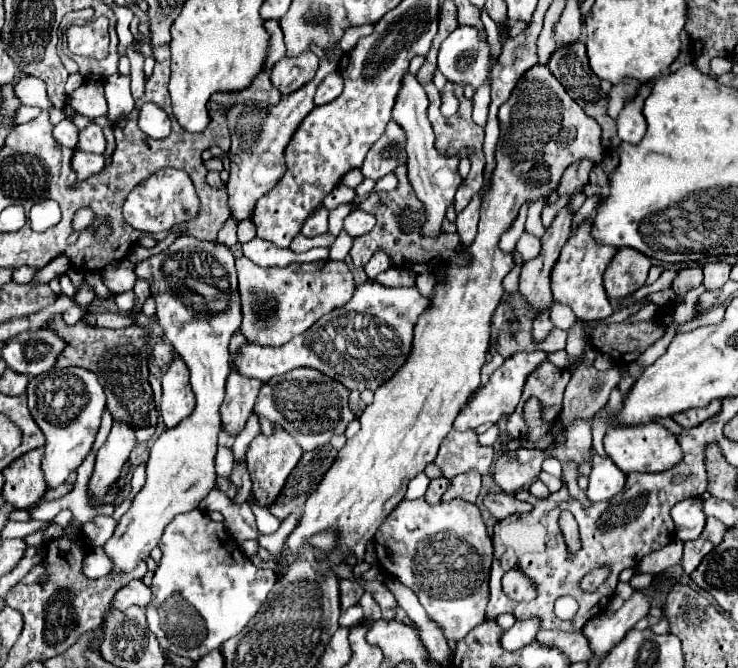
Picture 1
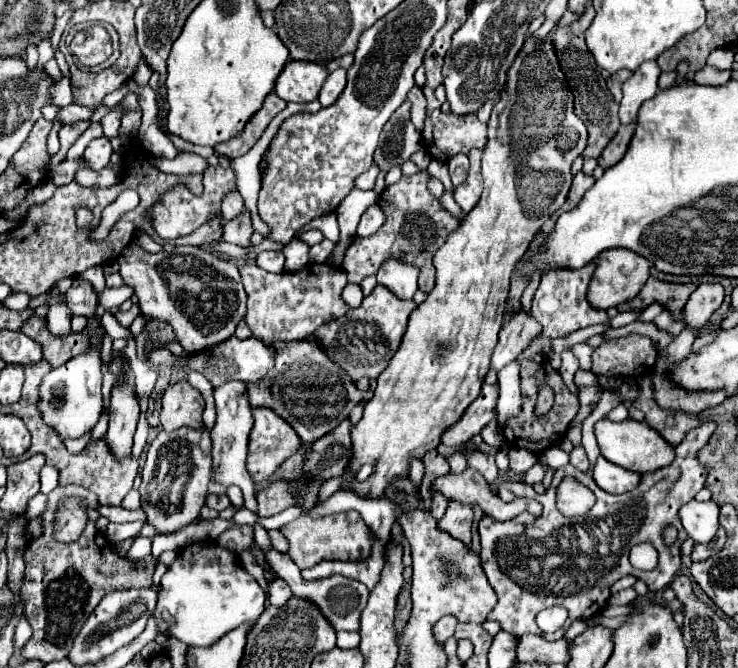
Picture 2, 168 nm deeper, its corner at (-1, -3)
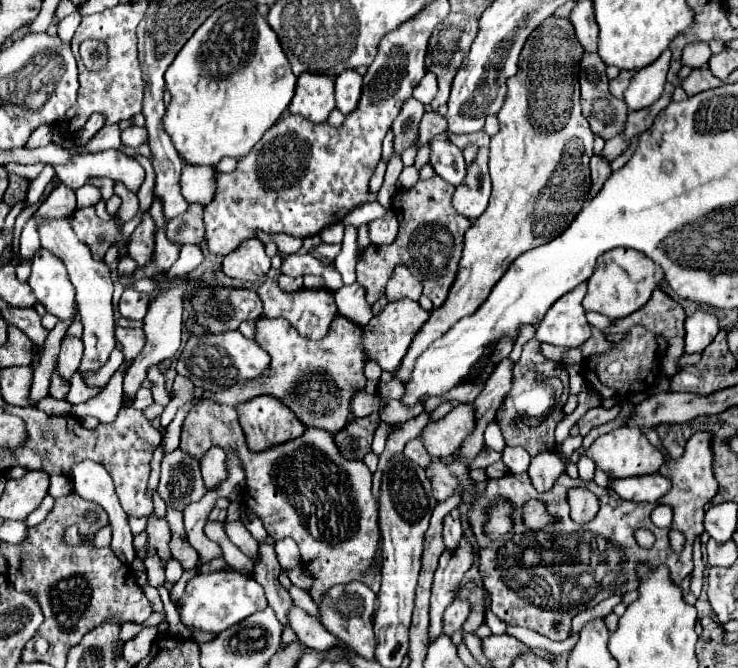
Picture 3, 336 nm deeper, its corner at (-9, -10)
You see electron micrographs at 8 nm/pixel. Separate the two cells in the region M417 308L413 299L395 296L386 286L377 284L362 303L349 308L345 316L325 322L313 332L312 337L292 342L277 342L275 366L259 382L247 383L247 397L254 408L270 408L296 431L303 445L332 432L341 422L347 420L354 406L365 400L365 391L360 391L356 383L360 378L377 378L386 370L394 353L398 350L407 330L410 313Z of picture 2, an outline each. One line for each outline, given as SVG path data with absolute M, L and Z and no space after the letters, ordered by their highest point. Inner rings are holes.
M377 284L362 303L349 308L345 316L325 322L313 332L312 338L339 368L357 383L360 378L377 378L386 370L407 330L410 313L417 308L413 299L395 296L386 286Z
M315 339L292 342L277 342L275 366L259 382L247 383L247 397L254 408L270 408L296 431L303 445L332 432L347 420L354 406L365 400L365 391L360 391L350 376L337 363L326 356Z

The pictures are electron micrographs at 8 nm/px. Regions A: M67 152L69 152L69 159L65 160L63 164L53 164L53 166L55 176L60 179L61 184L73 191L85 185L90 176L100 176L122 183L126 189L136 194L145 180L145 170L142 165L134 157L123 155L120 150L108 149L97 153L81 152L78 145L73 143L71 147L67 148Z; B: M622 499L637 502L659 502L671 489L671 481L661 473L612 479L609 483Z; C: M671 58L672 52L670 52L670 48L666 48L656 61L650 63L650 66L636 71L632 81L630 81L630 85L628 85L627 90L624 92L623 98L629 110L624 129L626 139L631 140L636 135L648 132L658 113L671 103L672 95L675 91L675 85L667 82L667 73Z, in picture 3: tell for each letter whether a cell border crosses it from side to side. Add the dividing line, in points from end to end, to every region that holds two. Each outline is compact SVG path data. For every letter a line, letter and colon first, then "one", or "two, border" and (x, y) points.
A: one
B: one
C: two, border (667, 82), (655, 101), (648, 106), (629, 112)

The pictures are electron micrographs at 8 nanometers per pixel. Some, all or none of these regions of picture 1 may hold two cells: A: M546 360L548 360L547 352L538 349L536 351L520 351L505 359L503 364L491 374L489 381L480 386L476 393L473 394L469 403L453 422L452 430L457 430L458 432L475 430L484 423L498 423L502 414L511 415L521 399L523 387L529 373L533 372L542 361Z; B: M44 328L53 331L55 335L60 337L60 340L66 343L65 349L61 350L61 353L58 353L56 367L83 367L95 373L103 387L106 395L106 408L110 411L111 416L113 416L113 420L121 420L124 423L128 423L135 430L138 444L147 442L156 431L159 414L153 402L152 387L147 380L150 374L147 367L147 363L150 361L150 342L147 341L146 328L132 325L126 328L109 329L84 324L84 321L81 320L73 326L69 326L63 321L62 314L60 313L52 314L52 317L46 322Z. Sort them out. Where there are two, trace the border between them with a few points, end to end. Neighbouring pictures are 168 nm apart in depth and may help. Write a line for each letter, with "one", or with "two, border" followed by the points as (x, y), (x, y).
A: one
B: one

